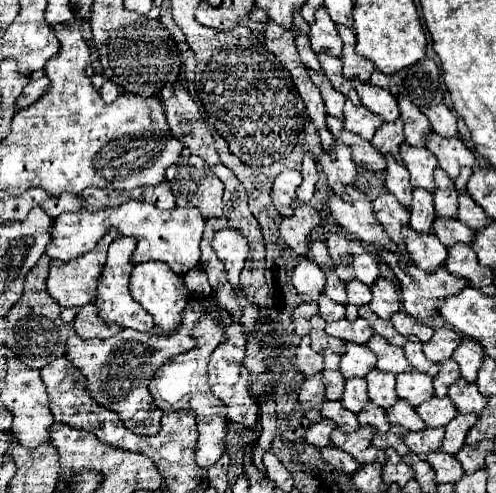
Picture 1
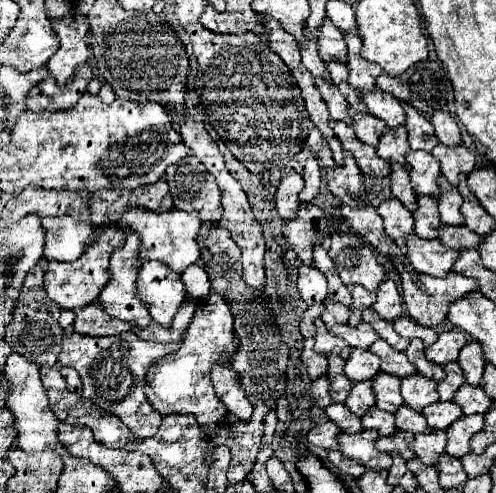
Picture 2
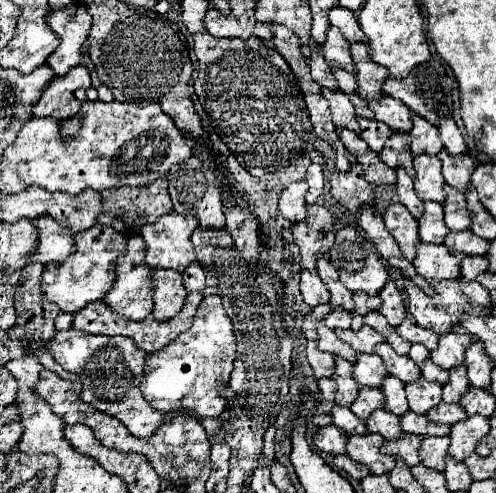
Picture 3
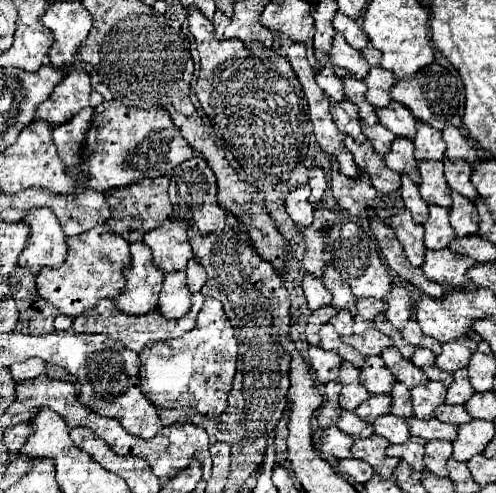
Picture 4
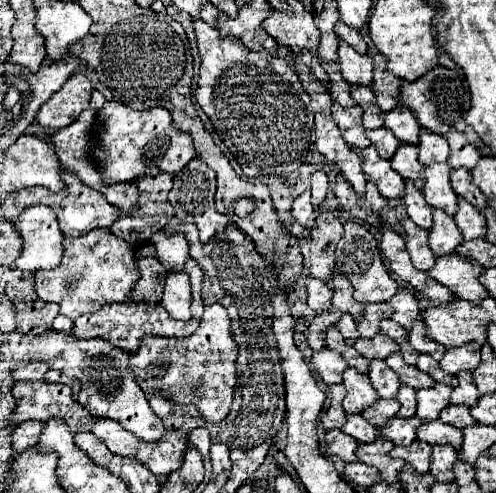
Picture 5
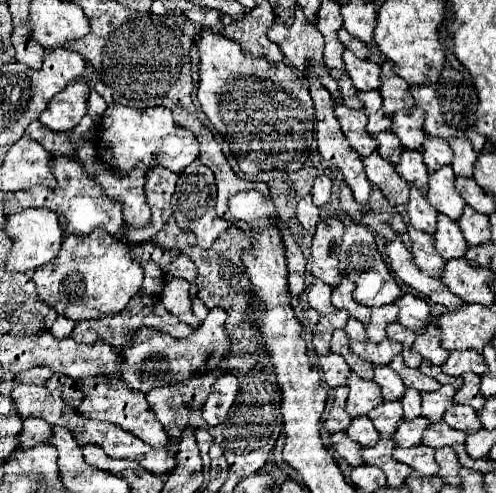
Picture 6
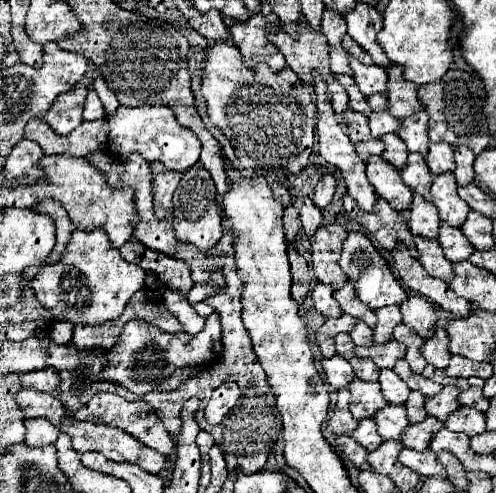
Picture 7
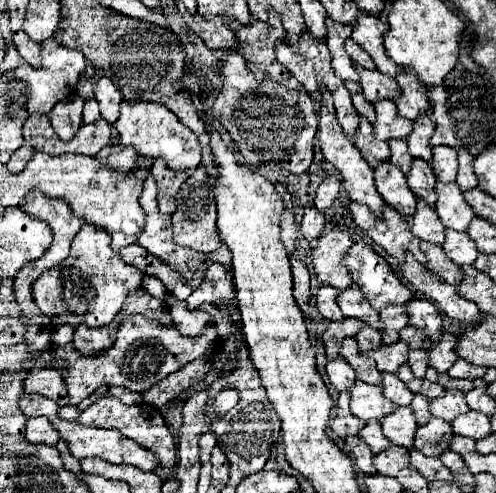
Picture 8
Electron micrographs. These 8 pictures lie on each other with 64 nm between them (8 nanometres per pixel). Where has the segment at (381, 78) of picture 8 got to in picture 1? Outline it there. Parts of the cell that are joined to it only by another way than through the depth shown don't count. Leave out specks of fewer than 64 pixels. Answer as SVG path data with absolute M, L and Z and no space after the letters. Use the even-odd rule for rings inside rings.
M322 6L314 14L314 24L310 28L310 42L314 52L328 52L332 56L340 56L342 50L342 40L336 32L336 26L332 18L328 16L328 10Z

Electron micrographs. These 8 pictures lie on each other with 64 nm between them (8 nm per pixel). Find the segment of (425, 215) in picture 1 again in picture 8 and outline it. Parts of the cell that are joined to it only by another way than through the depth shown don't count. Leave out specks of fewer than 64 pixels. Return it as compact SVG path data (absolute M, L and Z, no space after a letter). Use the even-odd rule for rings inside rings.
M446 228L446 240L444 240L442 248L448 254L448 258L460 266L472 264L478 256L474 240L466 232L452 232L450 228Z

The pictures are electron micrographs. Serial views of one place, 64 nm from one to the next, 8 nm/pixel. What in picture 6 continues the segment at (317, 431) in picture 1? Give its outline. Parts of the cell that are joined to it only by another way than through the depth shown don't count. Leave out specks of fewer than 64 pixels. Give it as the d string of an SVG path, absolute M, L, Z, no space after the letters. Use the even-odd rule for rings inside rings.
M334 432L330 434L330 448L336 456L344 458L350 466L360 466L362 456L360 456L360 444L350 440L346 432Z

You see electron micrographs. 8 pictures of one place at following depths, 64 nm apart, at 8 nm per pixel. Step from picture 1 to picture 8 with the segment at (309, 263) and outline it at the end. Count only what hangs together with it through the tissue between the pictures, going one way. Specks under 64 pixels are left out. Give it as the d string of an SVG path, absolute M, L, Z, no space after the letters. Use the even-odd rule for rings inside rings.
M320 286L316 290L316 308L326 320L342 320L344 318L340 312L340 306L336 302L336 296L338 296L338 290L332 286Z

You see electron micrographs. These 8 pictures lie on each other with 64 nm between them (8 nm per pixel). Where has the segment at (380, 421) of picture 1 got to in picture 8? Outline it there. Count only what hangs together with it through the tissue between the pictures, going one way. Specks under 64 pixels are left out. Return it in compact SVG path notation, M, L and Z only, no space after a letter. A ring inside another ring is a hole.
M432 416L428 424L418 426L414 436L414 448L426 456L440 456L446 450L450 434L452 434L450 424Z

